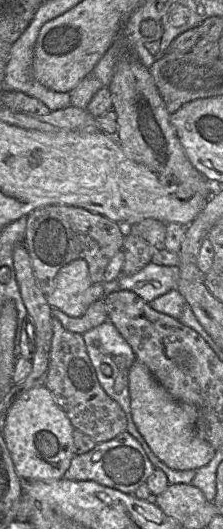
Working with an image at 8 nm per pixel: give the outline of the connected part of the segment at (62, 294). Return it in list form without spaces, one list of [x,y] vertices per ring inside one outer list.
[[[84,259],[73,260],[58,271],[53,291],[46,300],[51,308],[71,317],[81,317],[88,308],[82,303],[82,295],[91,284],[87,262]]]

